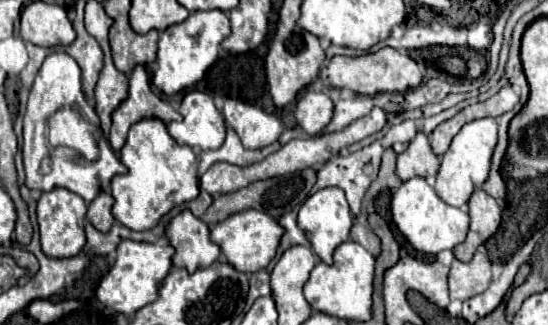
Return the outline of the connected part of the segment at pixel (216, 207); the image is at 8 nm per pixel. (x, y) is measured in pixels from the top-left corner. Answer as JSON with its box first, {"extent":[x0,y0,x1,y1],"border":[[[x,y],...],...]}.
{"extent":[201,168,317,226],"border":[[[307,168],[307,170],[287,174],[287,176],[281,176],[281,178],[269,178],[269,180],[253,182],[253,184],[249,184],[249,186],[237,190],[237,192],[231,192],[231,194],[221,194],[221,196],[217,196],[213,200],[213,204],[207,208],[207,212],[203,214],[201,220],[207,226],[215,226],[217,222],[225,220],[227,216],[237,214],[241,210],[249,210],[249,208],[251,210],[261,210],[261,212],[273,216],[275,220],[279,220],[285,212],[291,212],[295,206],[301,206],[307,200],[309,192],[311,192],[311,188],[315,184],[315,176],[317,176],[317,172],[313,168]]]}

